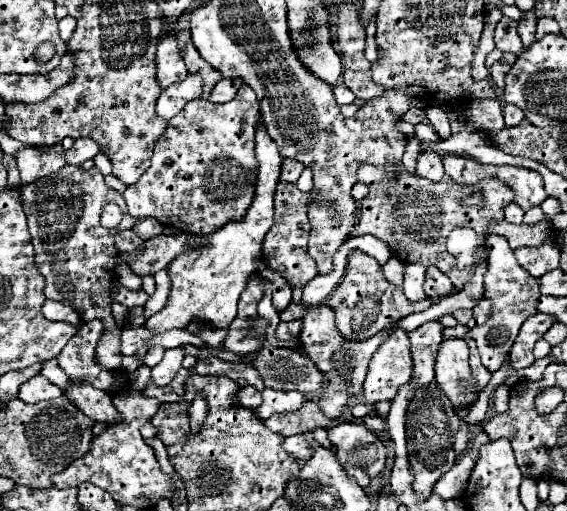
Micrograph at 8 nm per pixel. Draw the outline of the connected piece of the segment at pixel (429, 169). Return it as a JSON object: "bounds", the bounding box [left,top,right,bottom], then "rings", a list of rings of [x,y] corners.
{"bounds":[417,153,445,181],"rings":[[[421,153],[419,161],[417,161],[417,173],[421,177],[427,177],[429,181],[439,181],[445,175],[441,157],[437,153]]]}

